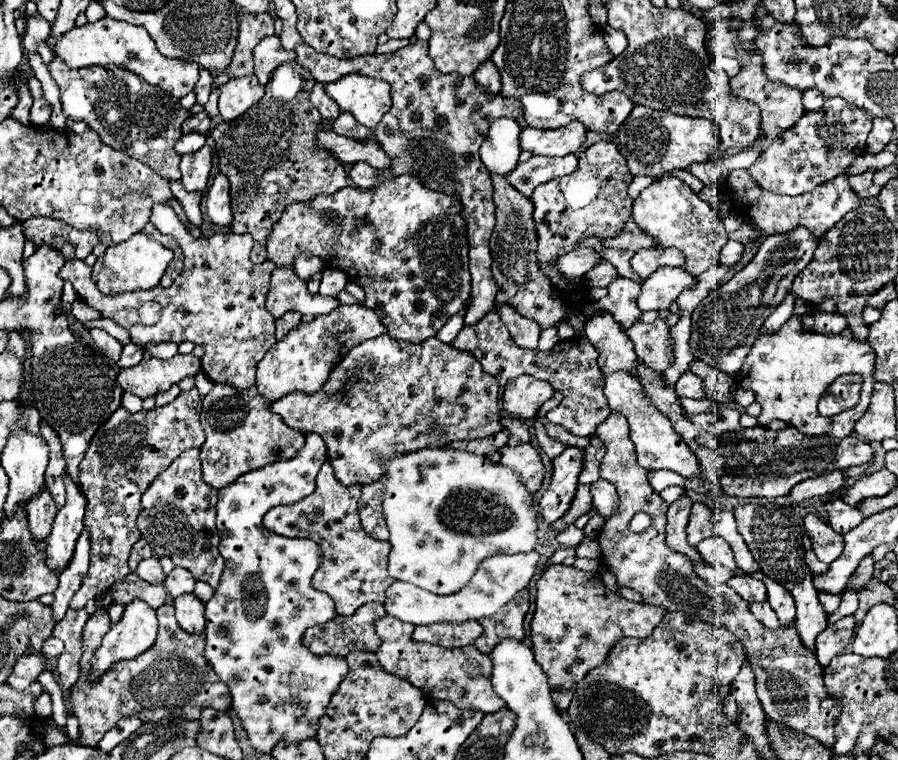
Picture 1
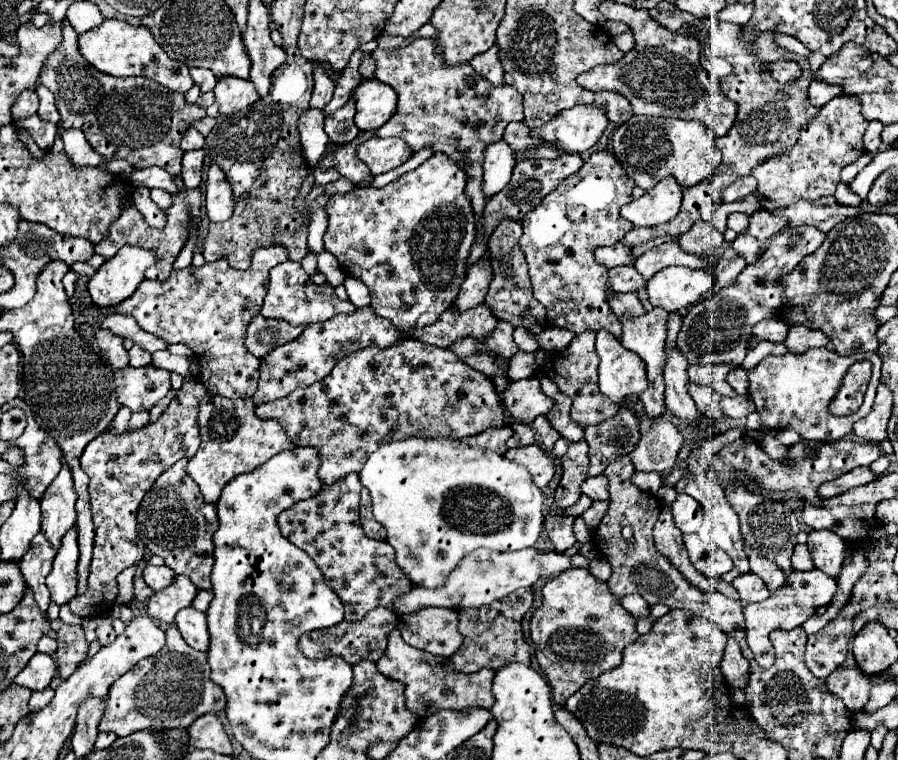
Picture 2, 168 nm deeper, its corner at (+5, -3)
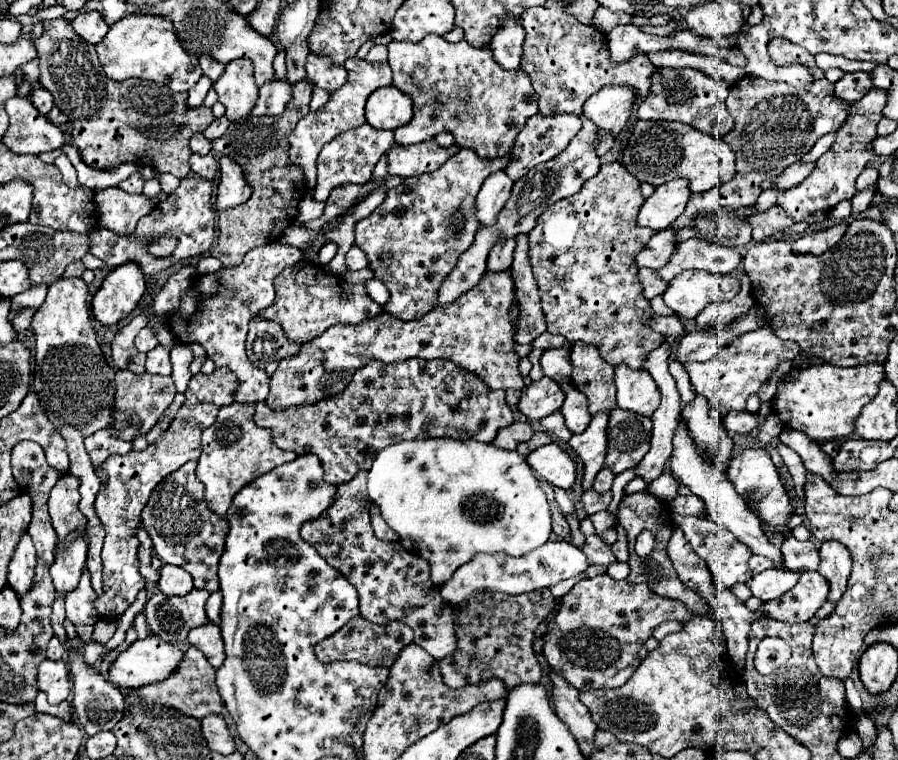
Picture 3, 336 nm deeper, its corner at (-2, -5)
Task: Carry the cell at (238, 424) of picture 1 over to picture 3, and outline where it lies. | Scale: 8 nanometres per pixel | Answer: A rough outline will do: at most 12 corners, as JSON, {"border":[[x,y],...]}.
{"border":[[253,404],[221,406],[203,430],[197,476],[227,518],[235,494],[297,458],[253,422]]}

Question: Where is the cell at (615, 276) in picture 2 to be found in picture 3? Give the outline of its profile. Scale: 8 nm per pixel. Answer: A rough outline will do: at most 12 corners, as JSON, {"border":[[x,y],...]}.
{"border":[[651,268],[639,270],[643,296],[663,294],[667,282]]}

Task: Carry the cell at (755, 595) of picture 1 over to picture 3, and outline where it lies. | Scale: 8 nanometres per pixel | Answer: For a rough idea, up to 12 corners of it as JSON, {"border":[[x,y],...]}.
{"border":[[769,568],[747,582],[755,598],[769,600],[791,590],[801,572]]}

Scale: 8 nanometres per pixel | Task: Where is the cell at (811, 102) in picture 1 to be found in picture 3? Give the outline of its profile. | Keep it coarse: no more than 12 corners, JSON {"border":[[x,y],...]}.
{"border":[[865,72],[845,74],[835,82],[841,100],[857,102],[871,90]]}

